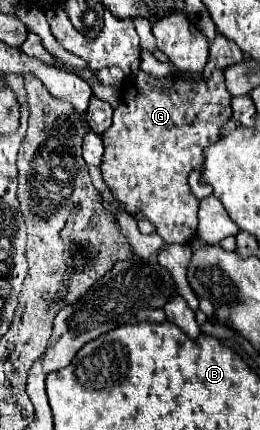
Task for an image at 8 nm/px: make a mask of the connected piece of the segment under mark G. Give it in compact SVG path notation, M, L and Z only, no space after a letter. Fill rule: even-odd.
M216 70L208 80L182 80L176 76L152 78L140 72L136 78L126 78L122 86L120 106L114 110L112 126L102 134L104 158L100 164L102 178L114 200L104 200L104 210L116 218L118 204L136 220L146 218L166 244L190 244L196 238L198 200L188 186L188 174L204 164L204 150L216 144L222 136L222 126L232 116L230 94L224 86L222 70Z

